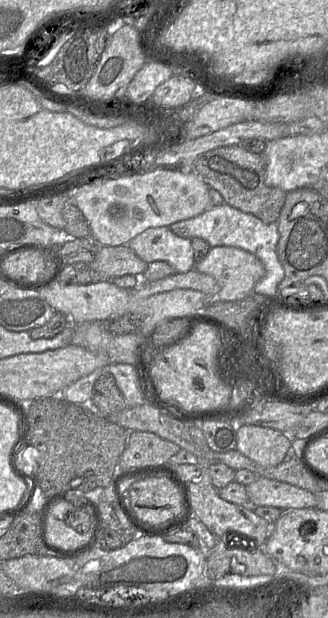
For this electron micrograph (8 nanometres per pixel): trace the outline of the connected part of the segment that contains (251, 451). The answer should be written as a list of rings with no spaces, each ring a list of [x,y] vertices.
[[[243,425],[237,430],[236,450],[263,467],[279,465],[290,453],[292,439],[273,428]]]

